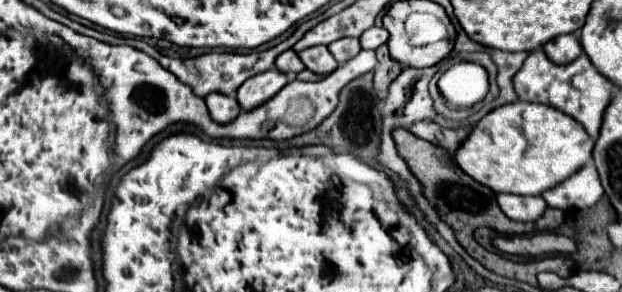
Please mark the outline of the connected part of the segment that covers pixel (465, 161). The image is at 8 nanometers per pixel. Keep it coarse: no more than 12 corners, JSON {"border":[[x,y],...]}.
{"border":[[541,103],[493,109],[455,153],[495,193],[541,195],[595,141]]}

